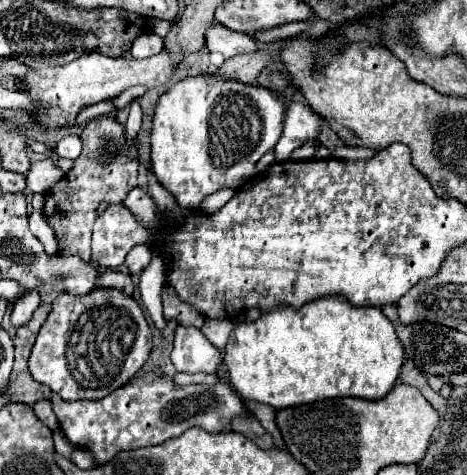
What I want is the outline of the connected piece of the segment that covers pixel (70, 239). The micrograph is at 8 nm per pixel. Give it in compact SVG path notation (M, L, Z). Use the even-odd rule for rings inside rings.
M99 116L87 122L81 134L83 150L73 168L45 194L43 214L53 228L59 250L57 254L77 254L83 260L91 260L91 228L97 218L97 206L101 202L121 202L131 188L137 186L139 158L129 158L129 146L137 142L127 140L125 128L111 116Z

